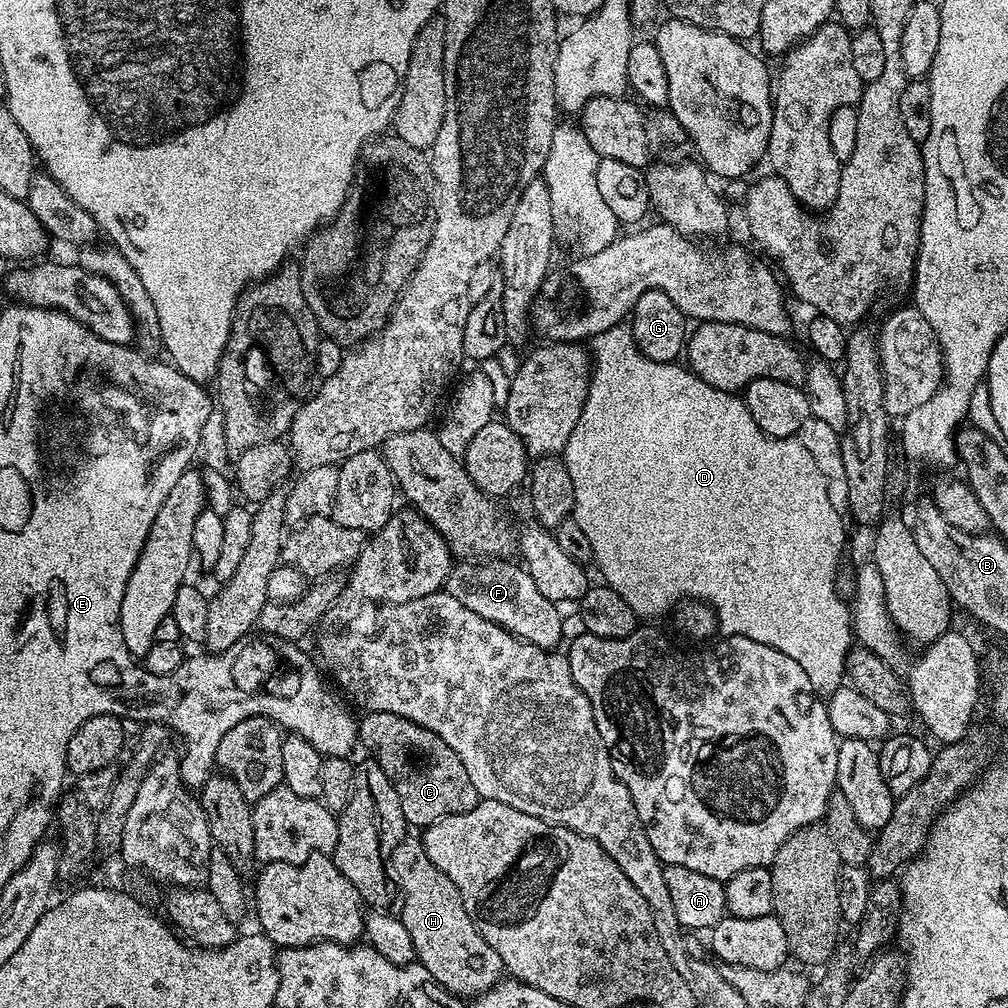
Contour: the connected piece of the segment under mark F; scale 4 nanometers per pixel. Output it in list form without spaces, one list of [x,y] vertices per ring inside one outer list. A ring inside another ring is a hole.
[[[504,558],[457,563],[447,578],[446,590],[458,598],[466,610],[474,610],[474,614],[502,626],[519,640],[545,650],[555,649],[564,632],[564,620],[559,612],[561,609],[537,589],[524,566],[508,563],[512,562]]]

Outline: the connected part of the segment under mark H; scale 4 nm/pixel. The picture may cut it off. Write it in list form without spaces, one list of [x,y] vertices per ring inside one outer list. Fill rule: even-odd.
[[[405,838],[398,842],[386,862],[386,874],[395,891],[396,888],[400,891],[398,915],[414,941],[416,960],[430,970],[433,980],[461,998],[479,996],[492,989],[506,972],[502,958],[498,958],[494,946],[482,938],[462,902],[462,894],[458,894],[458,886],[430,862],[423,839]]]

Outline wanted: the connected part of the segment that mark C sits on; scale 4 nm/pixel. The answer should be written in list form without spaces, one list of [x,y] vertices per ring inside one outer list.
[[[364,712],[358,720],[358,740],[361,745],[373,748],[374,758],[386,770],[386,778],[398,790],[398,802],[402,802],[402,814],[405,825],[412,824],[417,830],[423,830],[429,824],[438,822],[447,816],[462,814],[466,810],[474,810],[482,797],[478,790],[474,790],[474,782],[470,782],[470,774],[466,774],[466,766],[462,766],[462,758],[438,738],[426,726],[418,726],[418,722],[410,722],[410,718],[402,718],[398,714],[386,714],[385,712]]]

